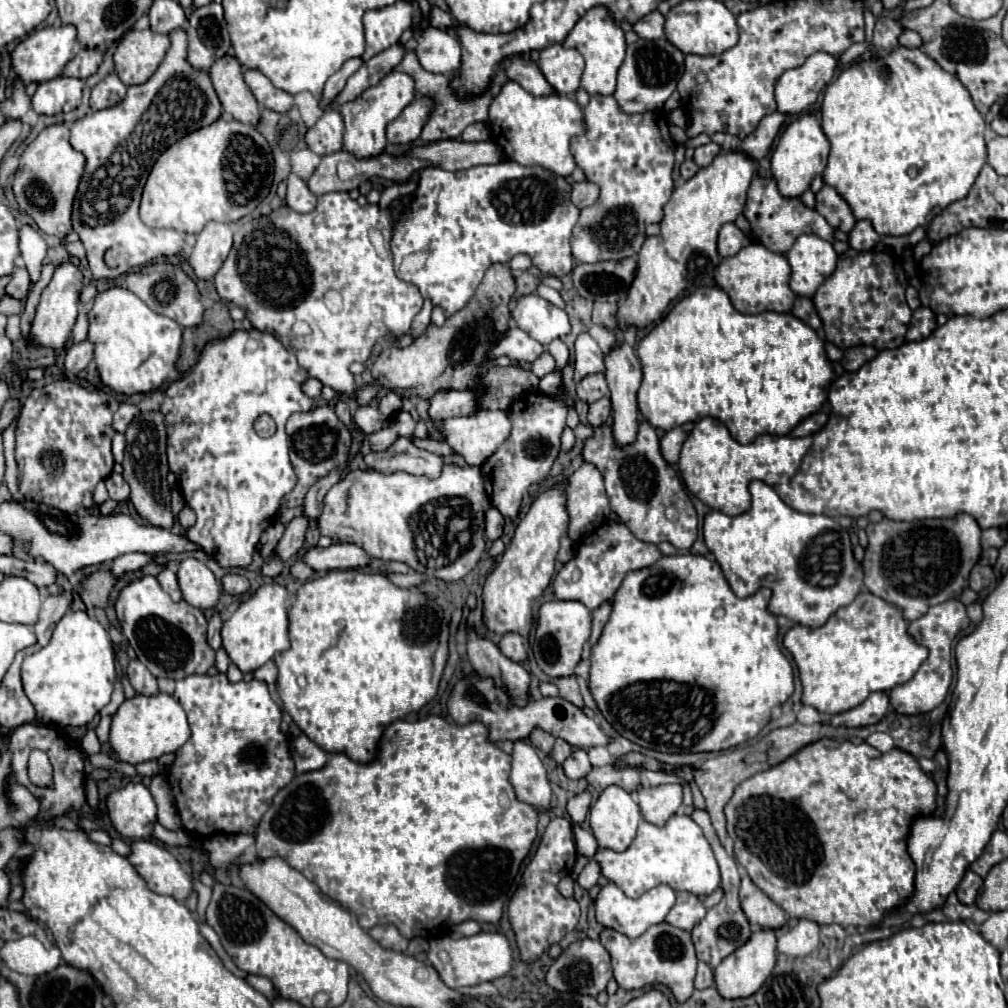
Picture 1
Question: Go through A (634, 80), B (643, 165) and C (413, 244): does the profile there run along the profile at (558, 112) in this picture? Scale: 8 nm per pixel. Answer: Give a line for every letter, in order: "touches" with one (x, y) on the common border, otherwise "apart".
A: apart
B: touches (576, 137)
C: touches (537, 165)

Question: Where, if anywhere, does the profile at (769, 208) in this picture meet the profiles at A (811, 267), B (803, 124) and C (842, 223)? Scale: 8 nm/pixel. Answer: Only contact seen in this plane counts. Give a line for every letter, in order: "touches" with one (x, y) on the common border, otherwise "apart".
A: touches (806, 233)
B: touches (781, 192)
C: touches (824, 218)

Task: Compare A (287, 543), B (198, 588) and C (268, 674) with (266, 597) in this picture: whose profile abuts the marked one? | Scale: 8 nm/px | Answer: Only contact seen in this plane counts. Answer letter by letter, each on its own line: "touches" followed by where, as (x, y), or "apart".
A: apart
B: apart
C: touches (263, 664)

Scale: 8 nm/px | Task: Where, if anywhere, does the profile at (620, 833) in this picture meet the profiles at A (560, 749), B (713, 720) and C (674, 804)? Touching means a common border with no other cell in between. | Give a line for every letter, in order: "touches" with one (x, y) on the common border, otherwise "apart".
A: apart
B: apart
C: touches (638, 806)

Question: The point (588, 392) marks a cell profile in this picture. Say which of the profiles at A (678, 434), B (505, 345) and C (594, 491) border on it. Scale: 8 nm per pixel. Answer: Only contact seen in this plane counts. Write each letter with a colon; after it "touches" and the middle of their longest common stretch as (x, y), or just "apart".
A: apart
B: apart
C: apart

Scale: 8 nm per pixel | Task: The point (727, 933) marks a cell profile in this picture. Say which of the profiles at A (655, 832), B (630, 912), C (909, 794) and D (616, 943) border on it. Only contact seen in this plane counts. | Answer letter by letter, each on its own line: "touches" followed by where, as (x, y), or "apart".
A: touches (710, 846)
B: apart
C: touches (735, 860)
D: touches (694, 946)

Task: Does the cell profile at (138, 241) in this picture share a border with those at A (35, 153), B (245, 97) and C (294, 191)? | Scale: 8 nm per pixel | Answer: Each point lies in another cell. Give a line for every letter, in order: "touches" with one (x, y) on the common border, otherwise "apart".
A: touches (79, 183)
B: touches (216, 93)
C: apart

